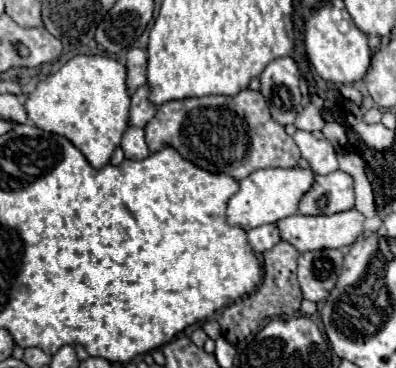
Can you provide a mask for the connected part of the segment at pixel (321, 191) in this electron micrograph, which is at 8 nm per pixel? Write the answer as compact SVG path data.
M334 171L324 177L316 177L312 189L302 197L300 201L300 213L302 215L334 215L340 211L348 211L354 207L354 179L344 171Z

